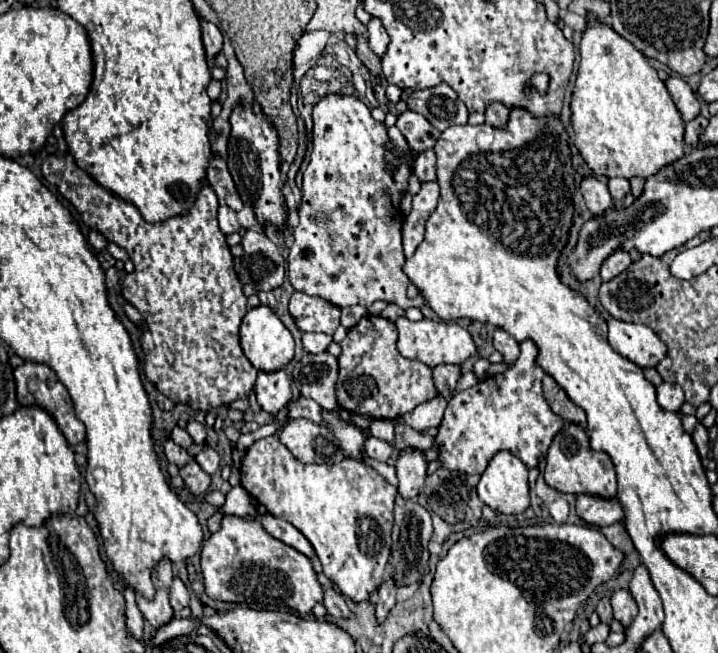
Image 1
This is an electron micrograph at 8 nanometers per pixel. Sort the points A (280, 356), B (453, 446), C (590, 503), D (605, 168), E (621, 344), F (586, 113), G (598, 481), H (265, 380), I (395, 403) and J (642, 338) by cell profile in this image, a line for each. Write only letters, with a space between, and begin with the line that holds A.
A
B
C
D F
E J
G
H
I

